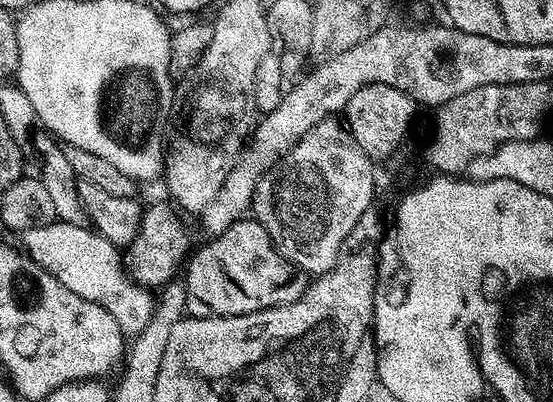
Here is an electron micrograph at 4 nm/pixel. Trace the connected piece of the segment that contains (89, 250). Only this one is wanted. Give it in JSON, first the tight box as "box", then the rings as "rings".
{"box":[18,219,156,337],"rings":[[[57,219],[54,224],[19,233],[18,240],[19,247],[39,271],[49,272],[68,290],[74,290],[78,298],[86,298],[86,302],[94,302],[114,314],[114,322],[118,322],[125,337],[136,337],[150,322],[156,310],[153,293],[132,279],[121,249],[91,227]]]}

